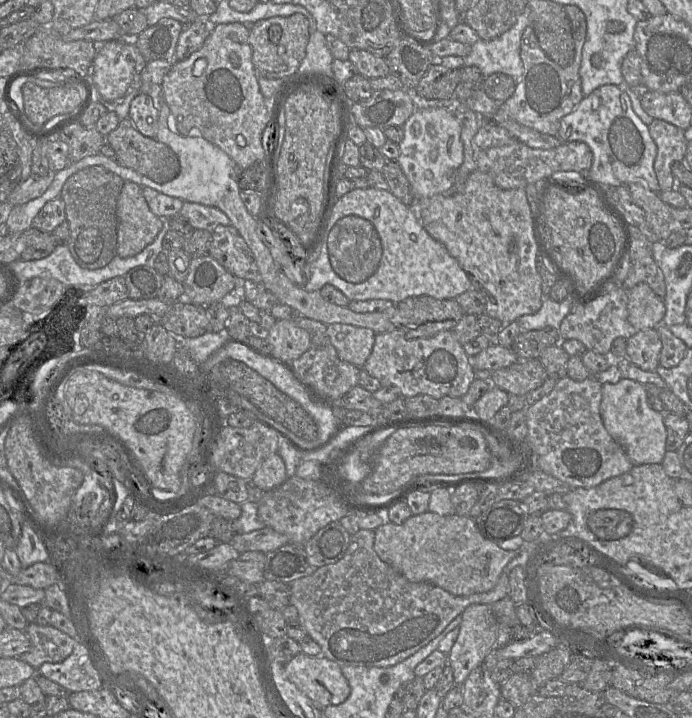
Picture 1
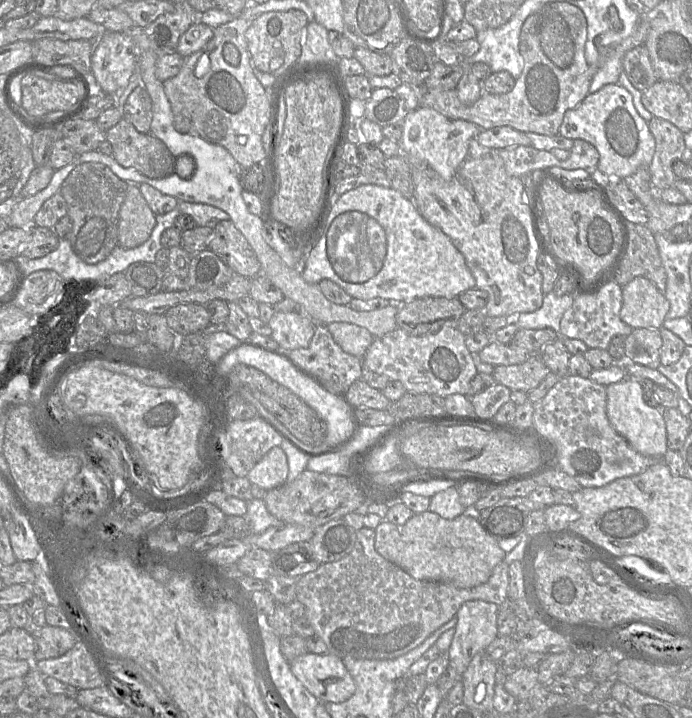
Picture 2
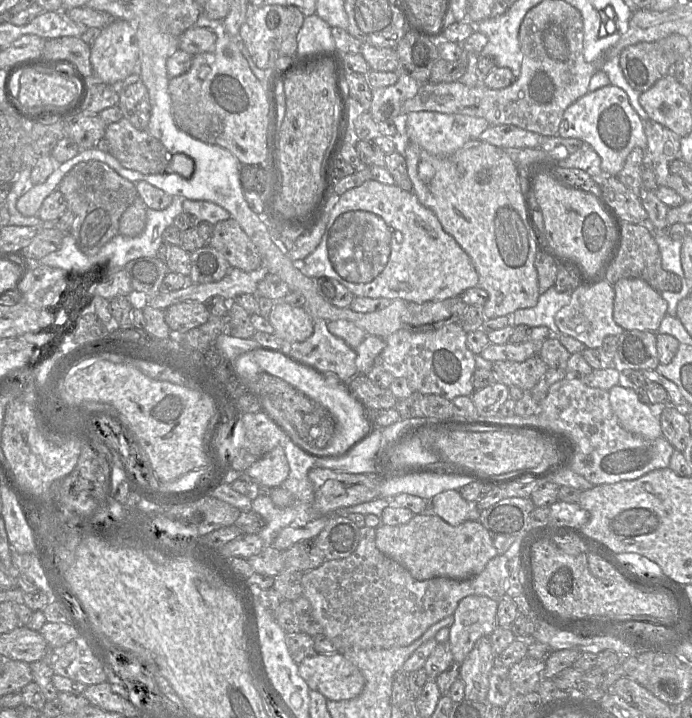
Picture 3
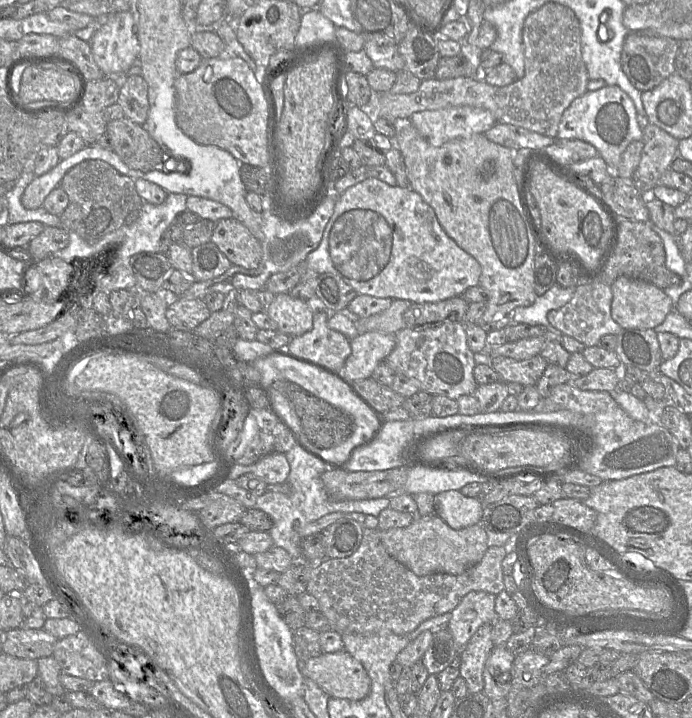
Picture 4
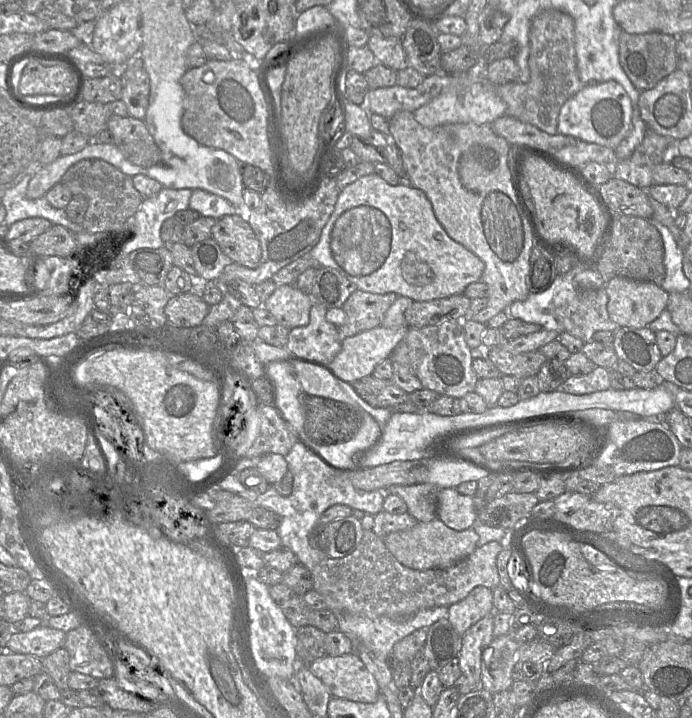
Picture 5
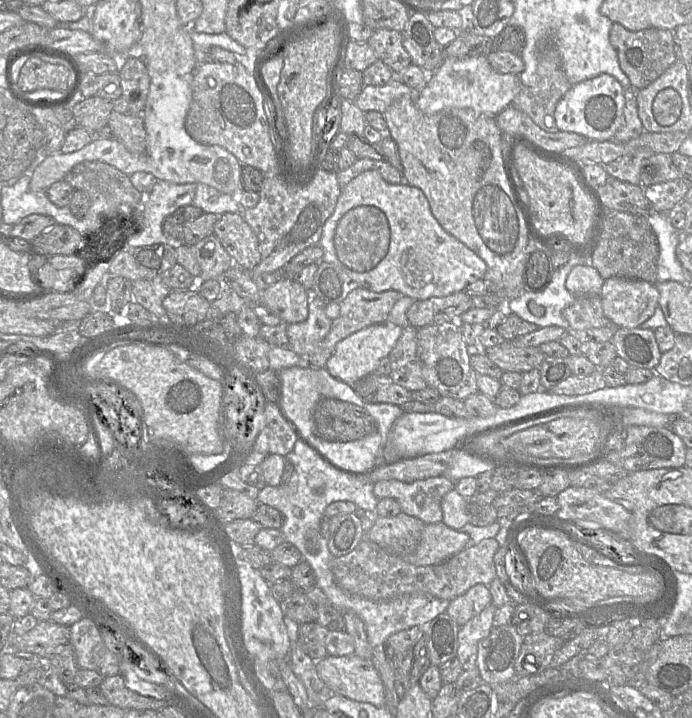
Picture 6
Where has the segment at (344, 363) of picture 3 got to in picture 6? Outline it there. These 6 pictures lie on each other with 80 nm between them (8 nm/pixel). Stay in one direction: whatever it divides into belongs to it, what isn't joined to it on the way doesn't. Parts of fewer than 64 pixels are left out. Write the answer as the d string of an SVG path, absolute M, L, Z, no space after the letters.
M312 296L307 319L287 326L287 347L307 361L331 329L333 320L326 315L325 307L326 304L320 298Z

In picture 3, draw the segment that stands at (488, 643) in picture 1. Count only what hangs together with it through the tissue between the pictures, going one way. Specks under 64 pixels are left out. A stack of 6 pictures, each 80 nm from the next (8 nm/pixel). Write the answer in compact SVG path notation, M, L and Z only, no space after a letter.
M470 595L458 603L450 626L449 644L453 660L461 664L481 637L489 637L497 625L498 601Z

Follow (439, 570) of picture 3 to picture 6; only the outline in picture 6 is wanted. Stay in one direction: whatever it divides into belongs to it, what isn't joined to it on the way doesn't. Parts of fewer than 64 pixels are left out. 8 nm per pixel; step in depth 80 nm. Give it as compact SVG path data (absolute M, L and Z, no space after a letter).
M443 522L426 524L416 549L410 554L399 557L416 566L439 564L466 548L469 541L469 534L452 529Z

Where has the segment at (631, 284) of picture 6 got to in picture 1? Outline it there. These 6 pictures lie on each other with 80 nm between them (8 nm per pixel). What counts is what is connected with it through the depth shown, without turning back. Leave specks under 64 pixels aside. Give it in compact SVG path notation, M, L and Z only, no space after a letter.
M639 283L627 291L627 320L638 331L654 329L663 324L666 308L646 283Z

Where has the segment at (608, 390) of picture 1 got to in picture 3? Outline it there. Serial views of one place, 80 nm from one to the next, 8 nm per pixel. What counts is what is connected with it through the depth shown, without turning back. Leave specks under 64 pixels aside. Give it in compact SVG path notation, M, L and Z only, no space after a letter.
M620 385L614 386L609 390L609 400L623 429L646 439L662 436L657 408L642 403L635 390Z

